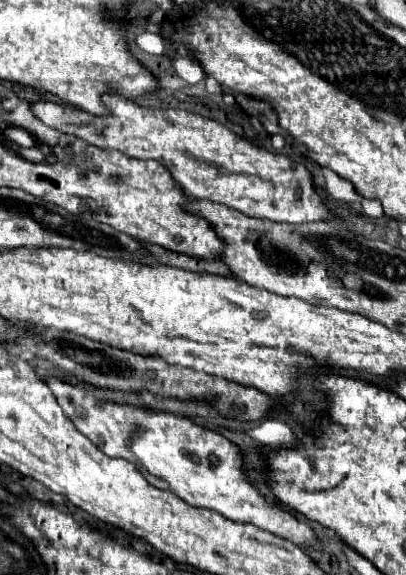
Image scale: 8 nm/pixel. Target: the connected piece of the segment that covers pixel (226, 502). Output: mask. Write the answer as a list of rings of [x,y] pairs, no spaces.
[[[46,375],[44,381],[80,433],[94,441],[108,457],[122,457],[134,463],[150,485],[170,491],[194,507],[214,509],[228,519],[252,523],[276,537],[290,539],[294,545],[320,547],[314,531],[306,523],[298,521],[278,505],[268,505],[266,499],[246,481],[240,449],[226,437],[196,425],[184,415],[102,401],[86,383],[72,385],[54,375]]]

